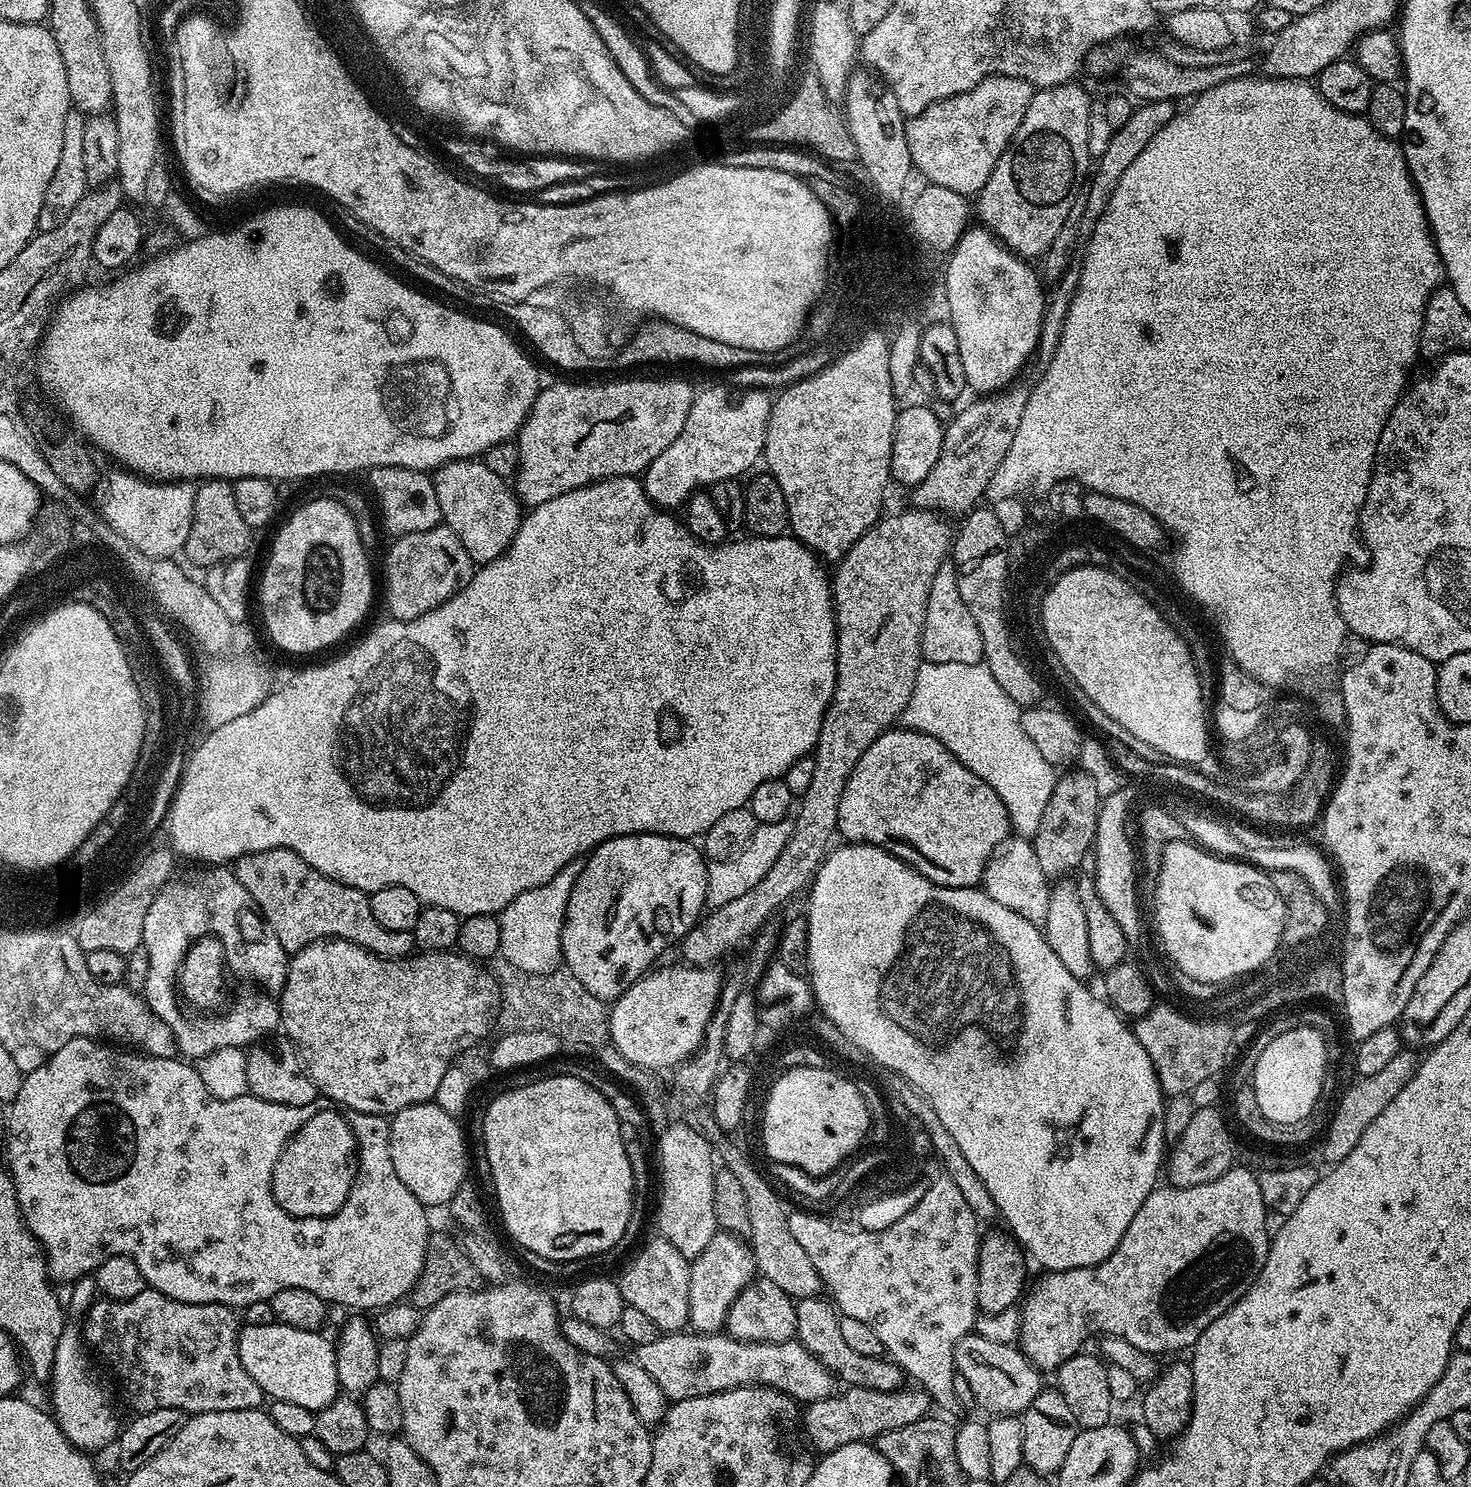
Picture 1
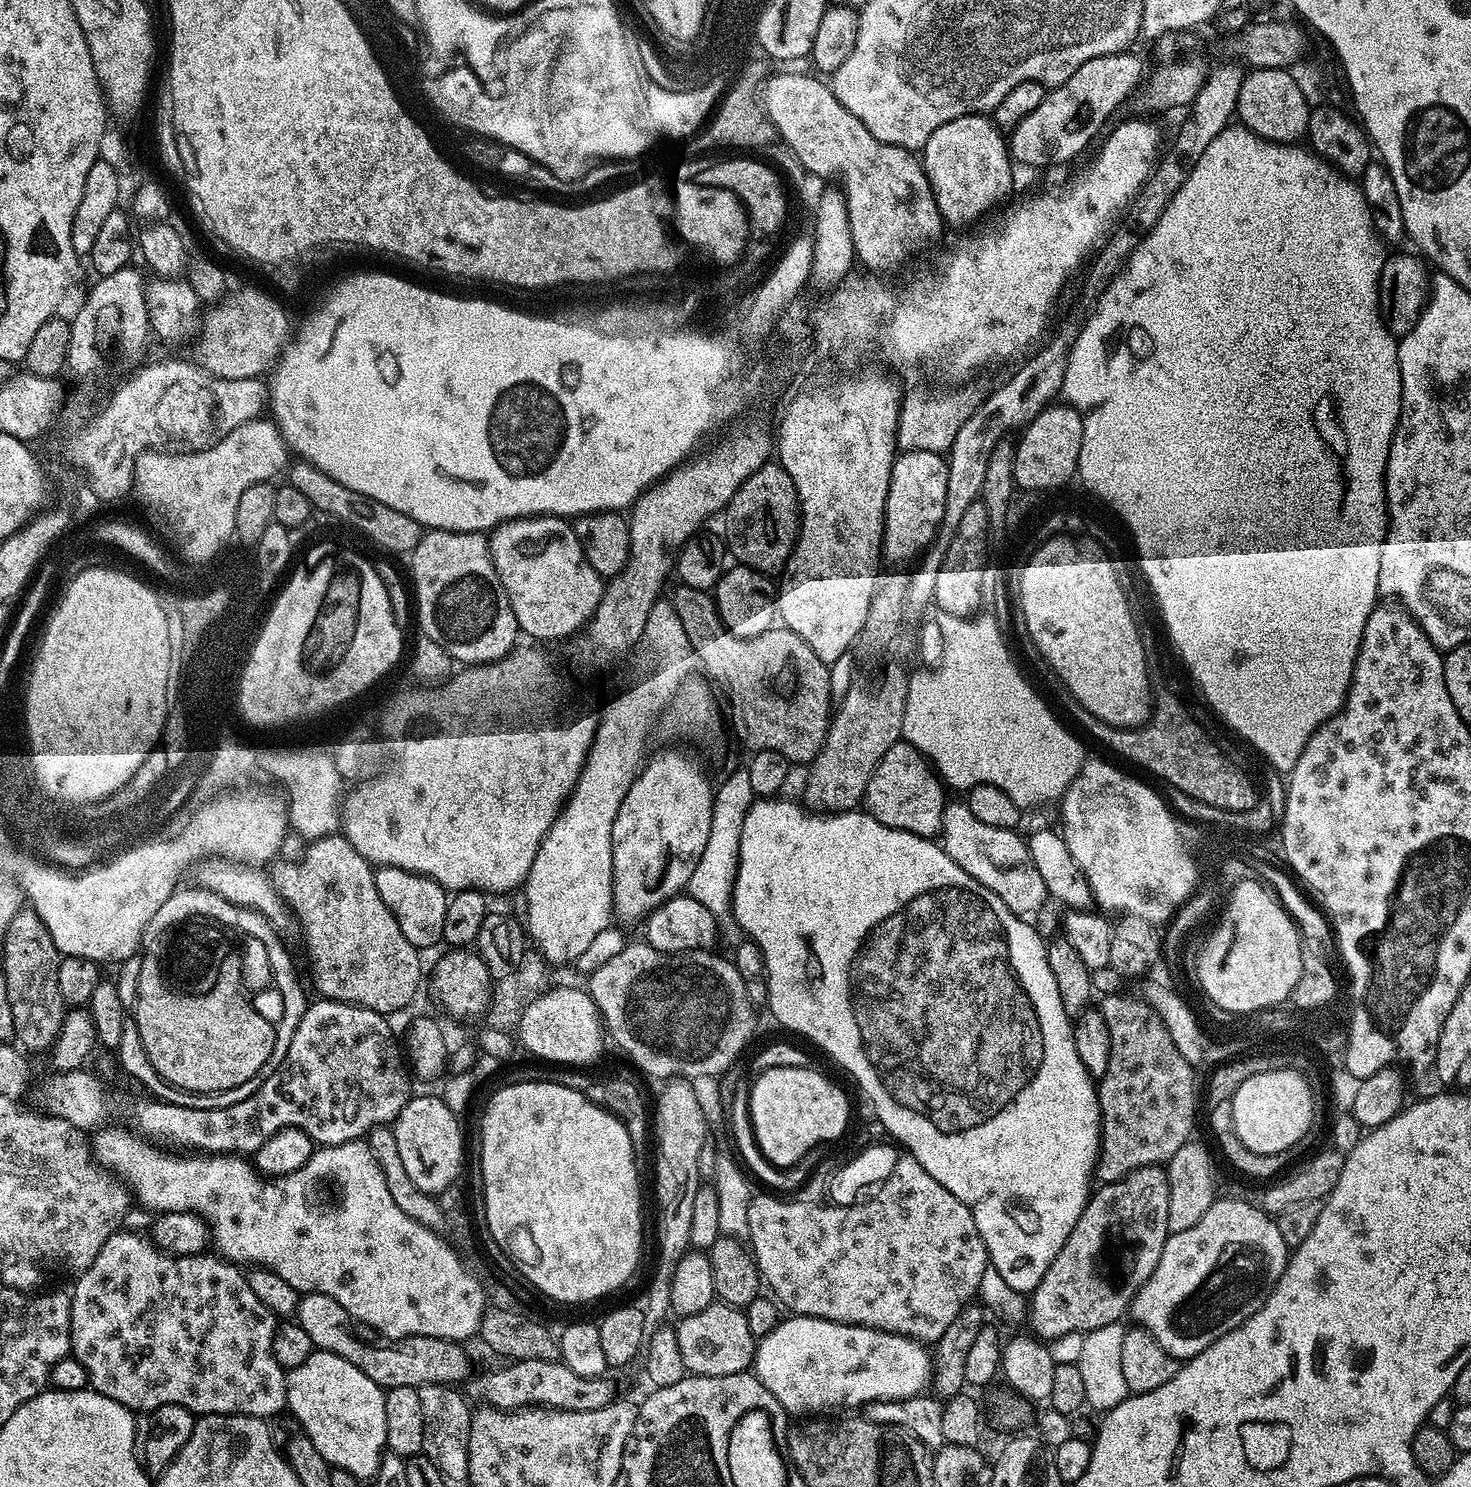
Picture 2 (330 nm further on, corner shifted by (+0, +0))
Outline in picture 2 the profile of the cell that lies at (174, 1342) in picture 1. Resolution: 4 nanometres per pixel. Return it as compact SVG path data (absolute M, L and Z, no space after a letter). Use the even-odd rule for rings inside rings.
M118 1230L98 1250L94 1262L89 1268L79 1273L76 1289L71 1289L72 1302L72 1350L71 1355L76 1357L82 1366L86 1366L88 1383L91 1391L100 1392L106 1398L118 1402L133 1413L150 1414L155 1408L167 1404L177 1404L190 1410L197 1417L210 1414L238 1414L239 1416L258 1416L273 1418L281 1411L285 1411L288 1402L288 1382L285 1369L274 1358L272 1343L274 1330L278 1323L277 1317L271 1309L263 1305L258 1296L254 1294L247 1281L245 1273L233 1261L223 1255L206 1256L207 1254L173 1254L153 1242L147 1235L139 1236L136 1232Z

